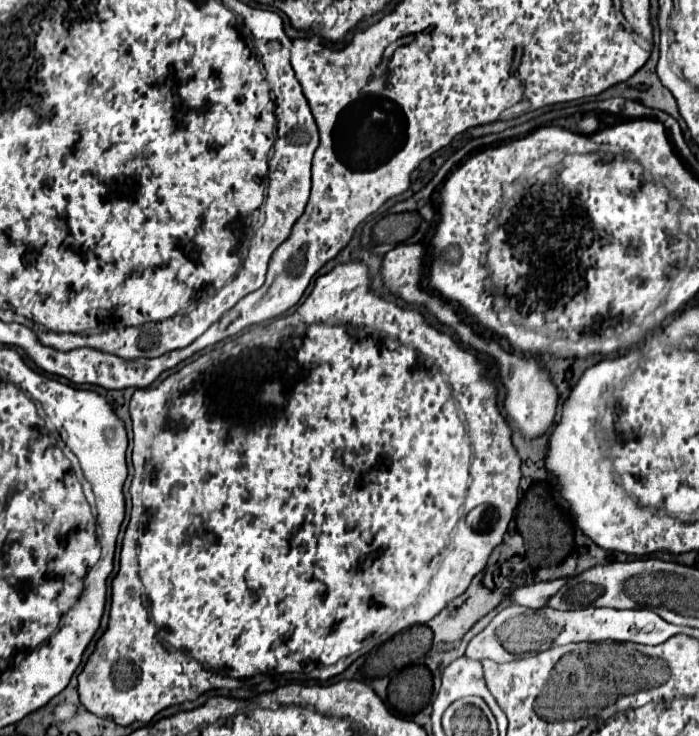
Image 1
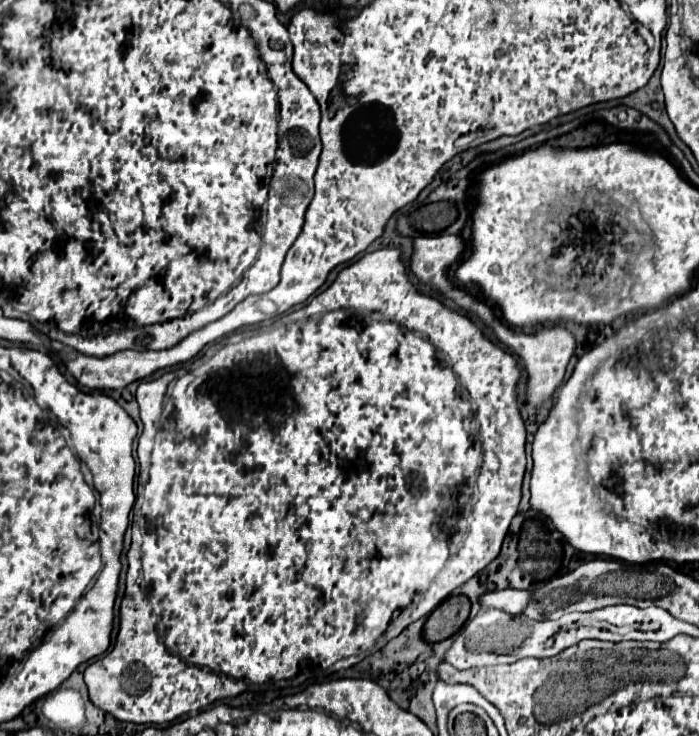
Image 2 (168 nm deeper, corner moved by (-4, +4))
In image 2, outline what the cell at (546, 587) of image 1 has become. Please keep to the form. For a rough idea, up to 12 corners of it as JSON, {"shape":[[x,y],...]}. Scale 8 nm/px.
{"shape":[[489,591],[479,597],[483,609],[519,615],[531,591]]}

